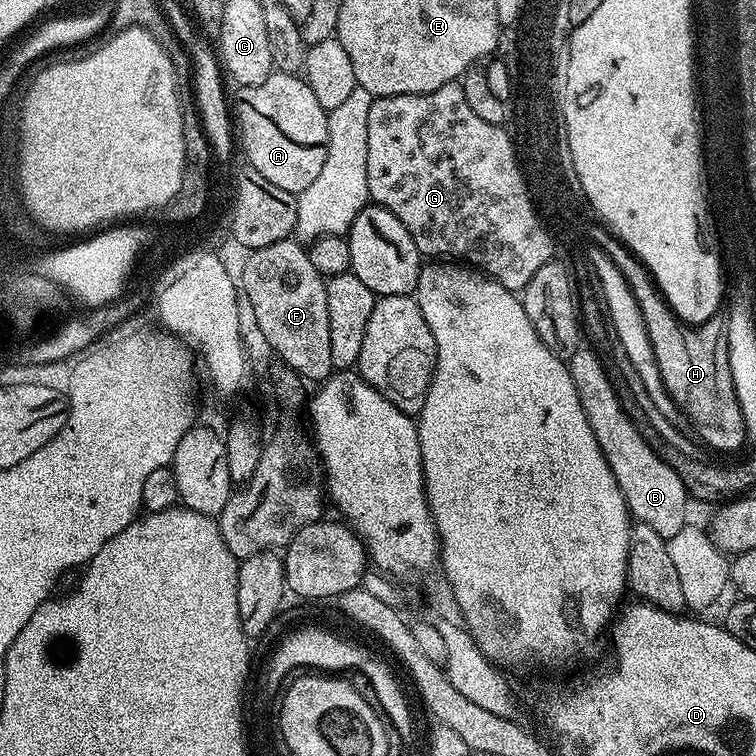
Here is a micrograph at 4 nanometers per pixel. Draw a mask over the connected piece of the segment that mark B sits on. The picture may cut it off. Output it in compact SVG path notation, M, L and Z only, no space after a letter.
M581 346L576 349L574 355L567 357L566 363L570 370L570 378L574 378L574 390L578 390L578 402L582 402L582 410L586 410L586 422L590 422L590 430L594 430L594 438L598 440L598 446L626 498L633 521L650 526L664 541L674 538L678 530L686 527L687 520L684 519L688 516L690 493L685 488L682 478L678 478L675 470L648 445L646 438L642 438L642 434L634 430L634 422L630 422L626 410L622 410L622 402L618 402L618 394L614 394L614 386L597 352L592 351L591 347Z

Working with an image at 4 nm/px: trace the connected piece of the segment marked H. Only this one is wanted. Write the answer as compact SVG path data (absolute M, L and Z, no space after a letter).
M596 226L591 229L591 243L598 245L601 250L618 266L622 278L630 286L634 294L634 302L638 302L638 310L642 310L642 322L646 322L646 334L650 334L650 346L654 350L654 358L658 362L658 374L662 374L662 382L674 398L674 402L679 406L684 417L688 419L689 425L709 444L712 448L717 448L720 452L732 452L735 448L740 448L746 444L748 431L744 425L744 415L742 406L738 406L738 394L734 390L734 378L730 370L728 361L728 322L723 315L717 314L710 317L704 324L685 324L669 306L664 298L664 293L656 285L652 275L648 273L644 264L629 250L621 240L617 240L615 235L607 227Z

